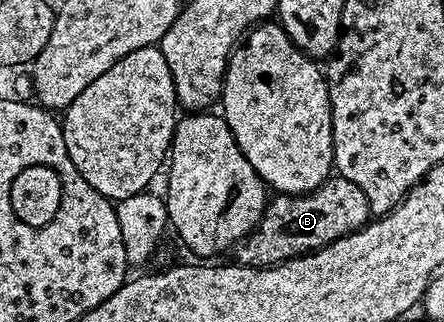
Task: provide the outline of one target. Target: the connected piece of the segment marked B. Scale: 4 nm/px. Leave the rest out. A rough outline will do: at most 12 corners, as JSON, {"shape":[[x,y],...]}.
{"shape":[[334,174],[274,194],[242,267],[275,267],[370,222],[363,189]]}

